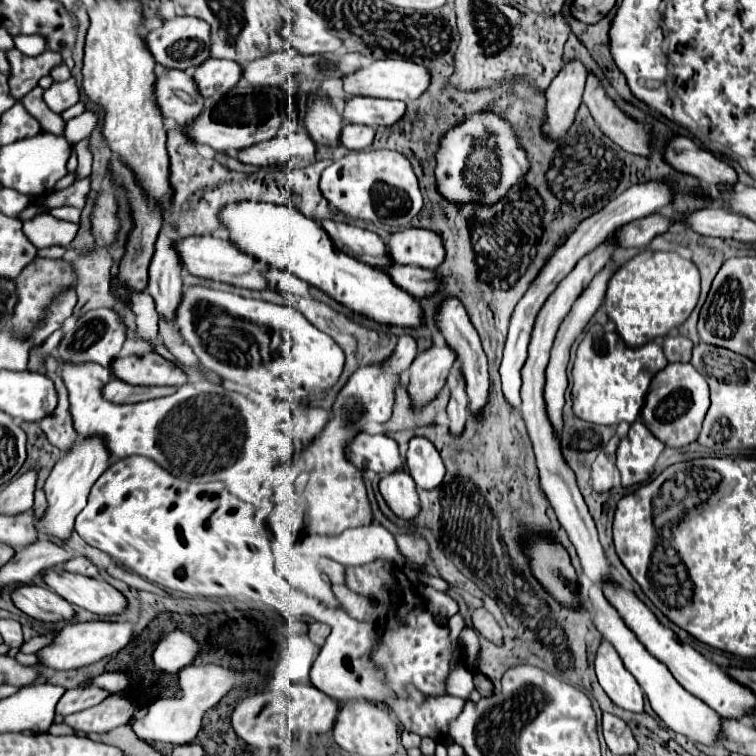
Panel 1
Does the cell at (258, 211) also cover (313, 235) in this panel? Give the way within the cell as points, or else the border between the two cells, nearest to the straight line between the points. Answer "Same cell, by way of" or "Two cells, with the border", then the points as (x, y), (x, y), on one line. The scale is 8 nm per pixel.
Same cell, by way of (284, 228)

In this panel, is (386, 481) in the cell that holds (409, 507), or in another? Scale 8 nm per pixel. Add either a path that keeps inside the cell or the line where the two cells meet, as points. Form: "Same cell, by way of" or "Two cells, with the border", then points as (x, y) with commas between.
Same cell, by way of (397, 493)

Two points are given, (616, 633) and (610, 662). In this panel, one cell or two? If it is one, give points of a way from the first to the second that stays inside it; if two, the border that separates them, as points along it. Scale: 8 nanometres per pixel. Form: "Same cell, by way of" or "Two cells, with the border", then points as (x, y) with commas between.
Two cells, with the border (604, 641), (610, 642), (614, 646), (625, 668), (633, 674), (646, 697)

